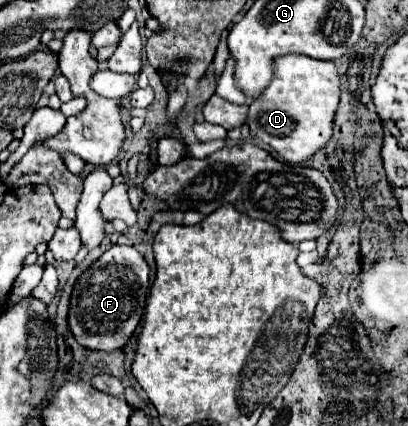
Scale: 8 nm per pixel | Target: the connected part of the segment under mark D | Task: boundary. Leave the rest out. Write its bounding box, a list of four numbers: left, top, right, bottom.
[248,55,340,165]

